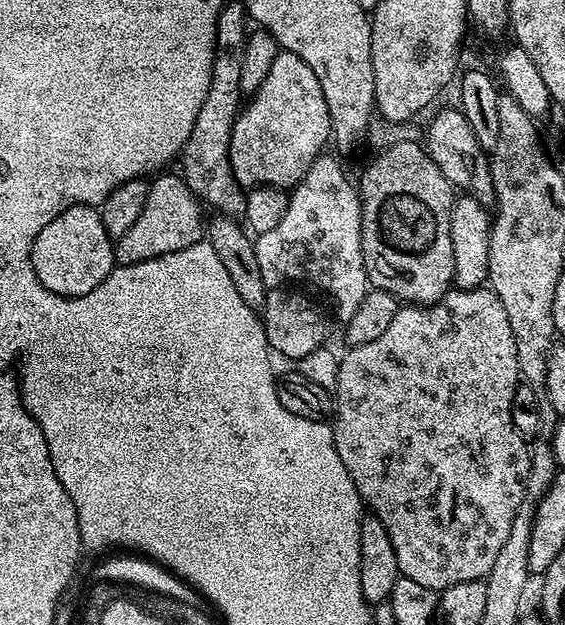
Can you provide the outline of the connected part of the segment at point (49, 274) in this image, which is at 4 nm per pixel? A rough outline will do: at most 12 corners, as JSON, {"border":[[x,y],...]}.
{"border":[[95,206],[66,208],[38,232],[31,273],[83,298],[117,265]]}

